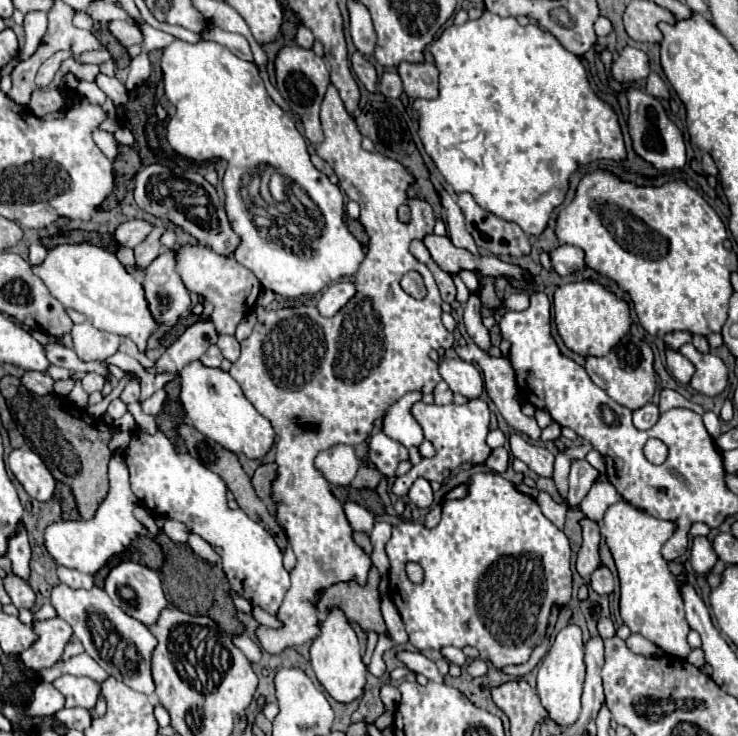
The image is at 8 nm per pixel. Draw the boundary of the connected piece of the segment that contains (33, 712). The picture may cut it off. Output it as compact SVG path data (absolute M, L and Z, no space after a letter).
M40 682L34 688L34 696L30 704L24 708L26 716L54 716L64 706L64 698L52 684Z

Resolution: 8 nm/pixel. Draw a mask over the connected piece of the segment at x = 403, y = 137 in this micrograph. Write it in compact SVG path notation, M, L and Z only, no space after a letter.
M386 98L370 100L362 110L358 110L358 112L354 114L354 120L356 120L356 126L358 126L360 134L362 134L362 136L368 136L368 138L374 142L376 152L380 152L380 154L386 156L386 158L392 158L392 160L400 162L400 164L414 176L414 182L412 182L412 186L408 188L408 196L410 196L410 198L420 198L420 200L424 200L424 176L426 176L426 202L434 208L436 218L440 218L442 208L440 208L438 192L434 190L434 186L432 186L432 182L430 182L428 168L424 166L424 160L422 160L422 156L420 156L414 140L412 140L412 134L410 134L406 122L402 120L402 116L398 114L396 106L392 106L390 100L386 100Z

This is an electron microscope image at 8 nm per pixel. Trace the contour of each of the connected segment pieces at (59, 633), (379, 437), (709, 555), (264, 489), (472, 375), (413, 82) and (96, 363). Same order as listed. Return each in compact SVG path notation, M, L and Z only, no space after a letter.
M56 616L50 620L36 622L34 632L38 634L38 640L28 650L24 650L20 658L26 668L40 672L42 668L50 668L58 662L64 646L70 642L72 630L66 620Z
M378 432L378 434L370 436L368 458L372 460L372 464L378 468L378 472L382 476L394 478L398 462L408 460L408 450L400 442L396 442L396 440L388 438L386 434Z
M696 536L696 538L694 538L694 544L692 544L692 552L690 552L692 568L694 568L698 574L704 574L704 572L708 572L708 570L716 564L716 560L718 560L718 556L714 554L712 544L708 542L708 538Z
M276 462L260 464L252 476L252 486L260 500L268 500L272 496L272 484L276 480Z
M444 358L438 362L438 372L442 380L450 386L452 392L458 392L466 398L478 398L484 390L482 374L480 370L464 360L456 358Z
M402 62L398 74L408 98L436 98L438 96L438 70L428 62Z
M44 344L44 350L46 350L48 362L54 366L64 366L70 372L96 372L104 376L106 382L110 378L110 370L100 360L90 360L90 362L80 360L72 348L66 348L62 344Z

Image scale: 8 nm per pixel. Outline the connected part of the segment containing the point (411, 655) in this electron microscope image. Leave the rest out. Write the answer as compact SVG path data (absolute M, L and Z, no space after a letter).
M400 650L398 654L398 660L412 672L416 674L424 674L428 680L434 680L434 682L442 682L442 674L438 672L436 664L432 660L428 660L426 656L422 656L420 652L408 652L408 650Z

